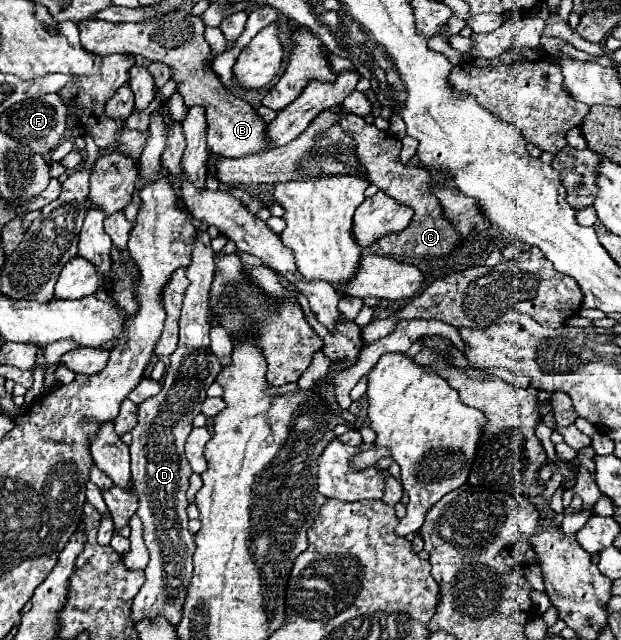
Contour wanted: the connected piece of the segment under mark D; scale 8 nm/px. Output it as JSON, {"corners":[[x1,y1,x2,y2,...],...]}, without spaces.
{"corners":[[194,220,198,226,198,238,192,250,192,262,186,268,190,286,186,288,182,318,180,318,180,340,176,352,170,356,170,370,166,370,160,394,144,400,138,406,138,424,132,430,132,480,134,492,138,496,136,514,144,524,144,544,150,552,150,562,146,566,146,582,134,598,132,620,164,616,172,624,182,620,182,604,186,598,188,582,192,578,192,556,196,550,194,534,188,530,188,498,186,490,190,486,192,468,184,454,184,444,190,434,192,420,200,412,206,398,208,386,216,380,222,370,216,354,210,350,210,322,208,320,208,292,214,280,214,250,210,246,210,236,206,226]]}

